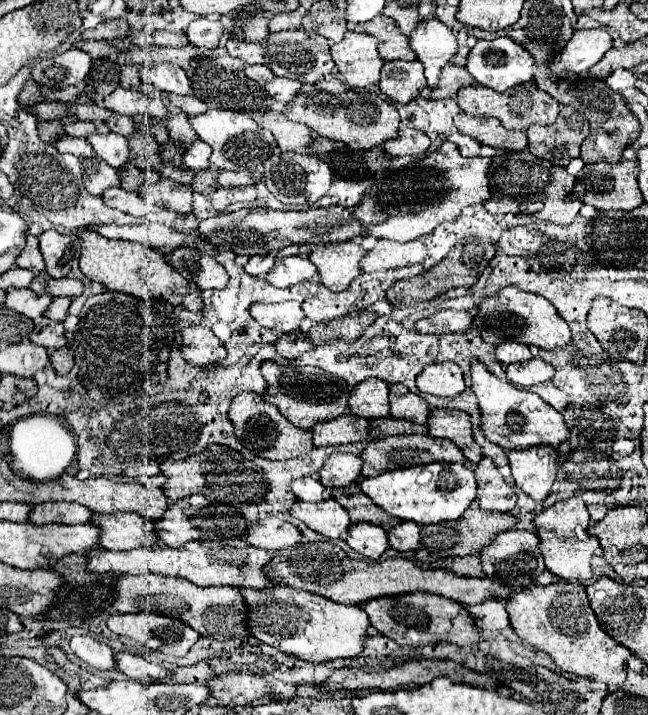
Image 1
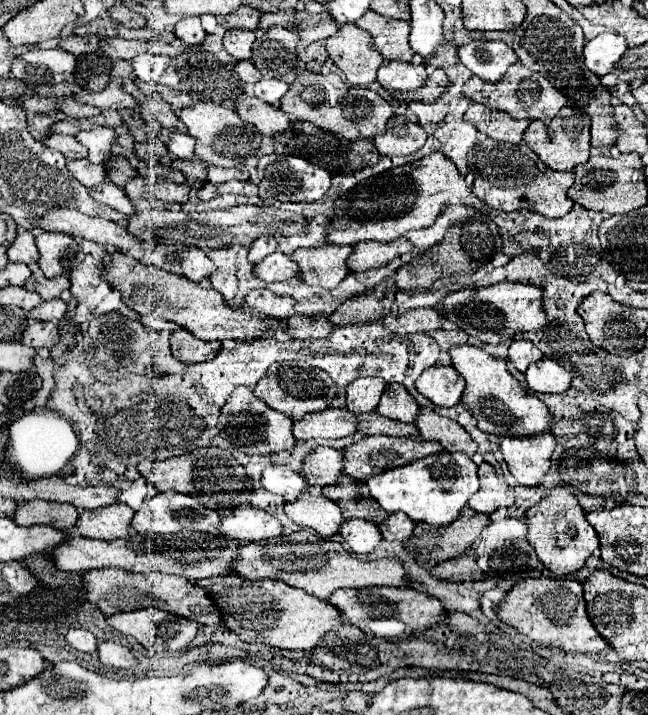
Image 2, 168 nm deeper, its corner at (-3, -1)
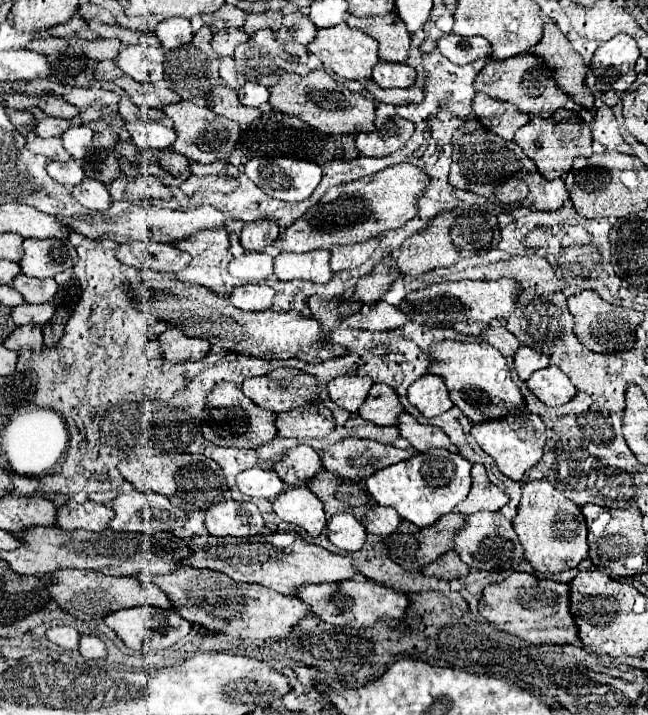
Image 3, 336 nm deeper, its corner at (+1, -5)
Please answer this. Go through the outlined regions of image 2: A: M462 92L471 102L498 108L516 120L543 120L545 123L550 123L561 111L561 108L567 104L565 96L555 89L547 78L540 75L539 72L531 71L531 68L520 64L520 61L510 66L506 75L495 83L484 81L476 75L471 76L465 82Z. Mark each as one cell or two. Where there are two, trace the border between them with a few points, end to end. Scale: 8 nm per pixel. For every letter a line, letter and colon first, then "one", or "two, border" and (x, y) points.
A: one

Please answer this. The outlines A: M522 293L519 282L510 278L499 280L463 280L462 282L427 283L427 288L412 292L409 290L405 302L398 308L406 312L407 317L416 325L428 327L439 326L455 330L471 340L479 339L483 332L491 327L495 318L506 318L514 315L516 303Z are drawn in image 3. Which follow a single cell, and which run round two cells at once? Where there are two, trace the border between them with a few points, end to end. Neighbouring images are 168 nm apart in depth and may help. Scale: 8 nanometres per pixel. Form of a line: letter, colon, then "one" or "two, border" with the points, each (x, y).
A: one

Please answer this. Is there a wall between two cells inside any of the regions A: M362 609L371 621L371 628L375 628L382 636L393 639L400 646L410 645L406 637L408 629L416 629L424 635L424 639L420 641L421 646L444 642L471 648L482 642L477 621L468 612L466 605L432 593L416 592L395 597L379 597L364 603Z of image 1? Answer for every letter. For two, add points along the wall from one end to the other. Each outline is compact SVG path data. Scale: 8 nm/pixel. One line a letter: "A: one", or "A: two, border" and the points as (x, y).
A: one

